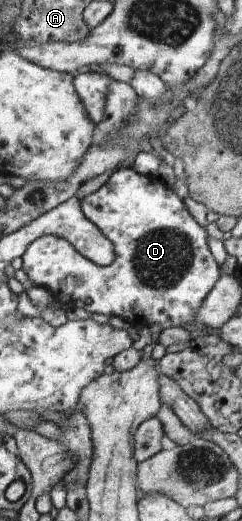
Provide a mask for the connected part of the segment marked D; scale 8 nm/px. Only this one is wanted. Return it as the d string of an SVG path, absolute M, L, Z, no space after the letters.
M133 167L118 169L102 187L81 200L81 207L86 217L115 246L116 260L108 266L93 263L68 240L51 234L34 241L21 258L22 270L33 285L48 290L64 308L82 308L90 315L117 316L139 327L154 324L162 329L180 325L184 325L184 328L195 325L199 331L207 328L197 323L197 312L222 275L218 261L210 253L204 223L198 222L190 214L184 199L180 199L172 187L157 177L136 172Z

